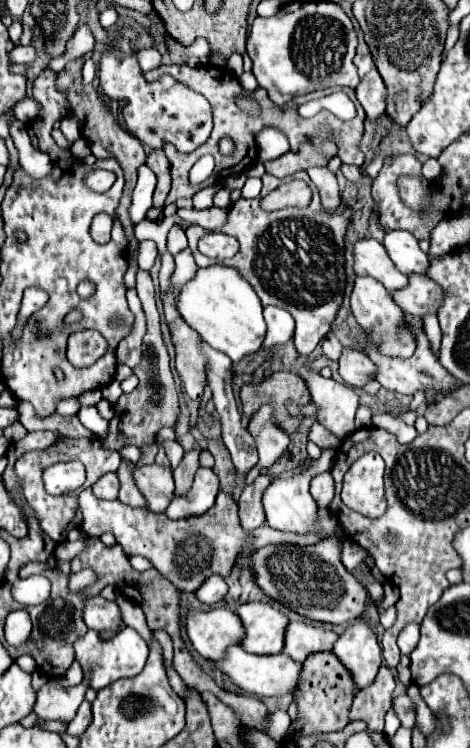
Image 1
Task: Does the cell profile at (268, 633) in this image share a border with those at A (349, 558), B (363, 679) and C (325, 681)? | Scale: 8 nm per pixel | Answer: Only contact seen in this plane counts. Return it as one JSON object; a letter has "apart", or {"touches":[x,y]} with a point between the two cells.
{"A":"apart","B":"apart","C":"apart"}

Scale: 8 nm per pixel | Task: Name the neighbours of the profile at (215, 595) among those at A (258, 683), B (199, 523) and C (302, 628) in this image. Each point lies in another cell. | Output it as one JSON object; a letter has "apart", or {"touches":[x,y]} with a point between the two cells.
{"A":"apart","B":{"touches":[209,577]},"C":"apart"}

